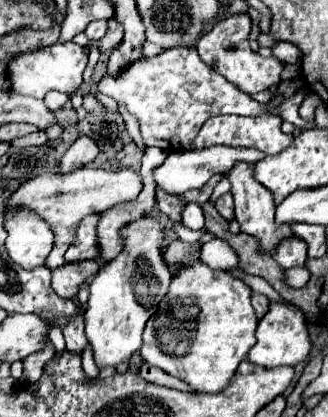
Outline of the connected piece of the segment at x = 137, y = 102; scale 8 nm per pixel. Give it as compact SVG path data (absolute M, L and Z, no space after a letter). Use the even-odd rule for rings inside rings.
M172 47L156 57L132 61L116 75L106 73L98 83L98 91L114 97L116 103L126 105L128 113L134 115L140 123L144 143L164 151L192 149L192 139L198 135L208 117L232 114L256 117L272 113L280 103L286 101L278 89L272 89L272 99L268 103L258 103L252 95L244 95L220 73L212 71L212 67L208 67L198 57L194 47Z

